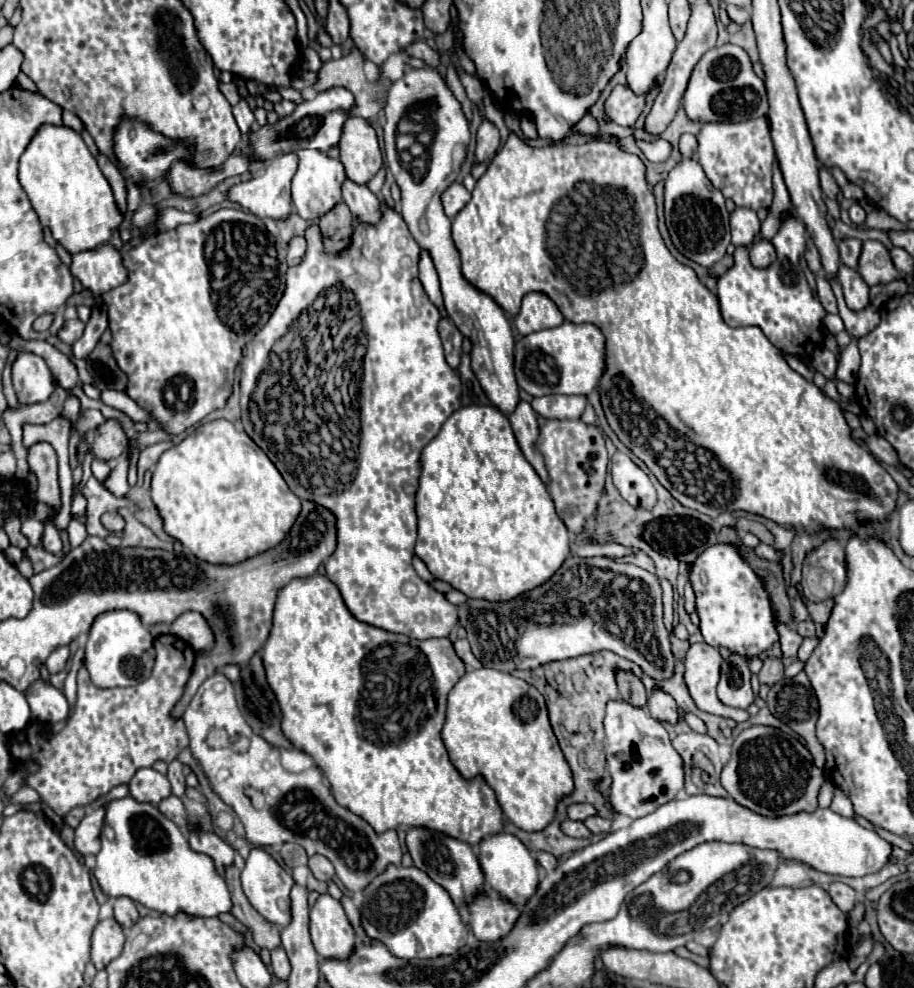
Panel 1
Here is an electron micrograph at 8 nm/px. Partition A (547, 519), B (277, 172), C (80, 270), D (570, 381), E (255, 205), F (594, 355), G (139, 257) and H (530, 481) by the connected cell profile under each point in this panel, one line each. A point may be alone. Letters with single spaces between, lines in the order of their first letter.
A H
B E
C
D F
G

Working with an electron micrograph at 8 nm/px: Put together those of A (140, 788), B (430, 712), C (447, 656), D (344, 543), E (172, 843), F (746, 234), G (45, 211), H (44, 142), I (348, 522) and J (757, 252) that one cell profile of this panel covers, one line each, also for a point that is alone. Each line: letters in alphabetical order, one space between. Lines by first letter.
A
B C
D I
E
F
G H
J

